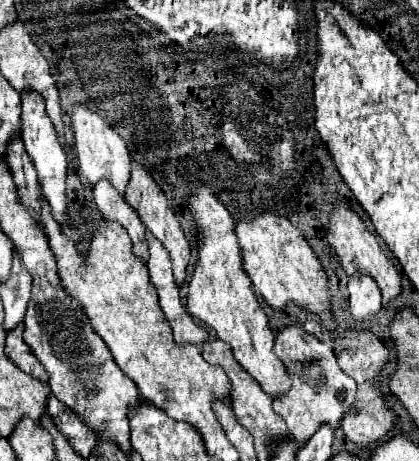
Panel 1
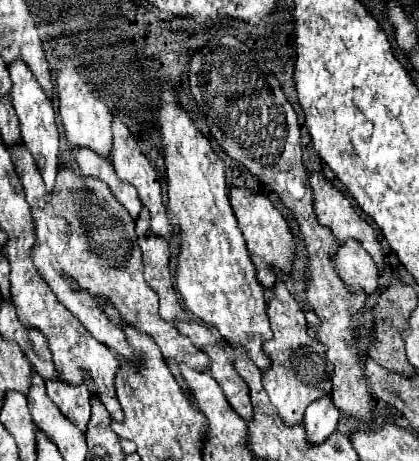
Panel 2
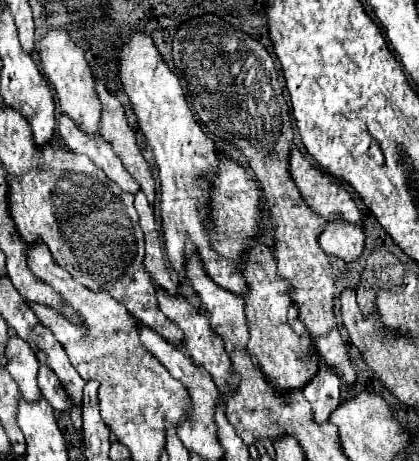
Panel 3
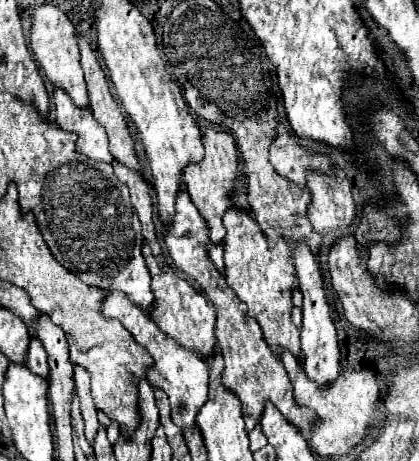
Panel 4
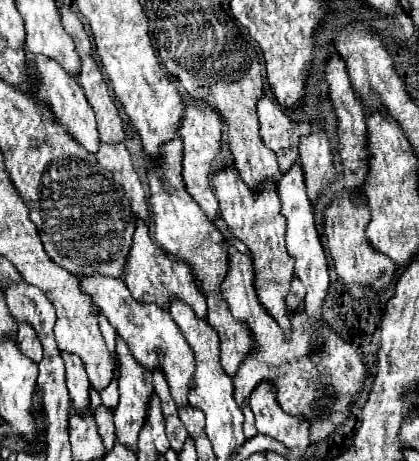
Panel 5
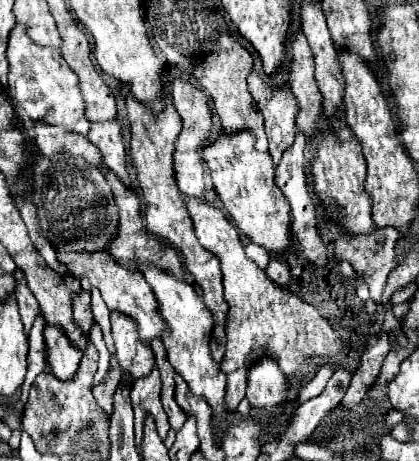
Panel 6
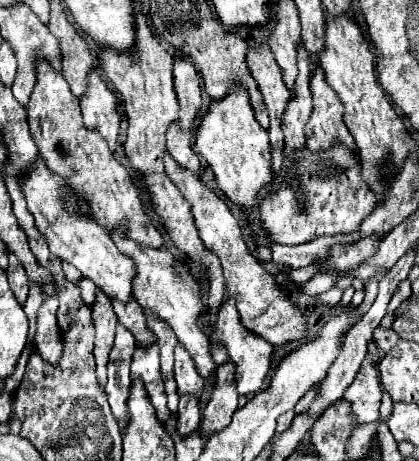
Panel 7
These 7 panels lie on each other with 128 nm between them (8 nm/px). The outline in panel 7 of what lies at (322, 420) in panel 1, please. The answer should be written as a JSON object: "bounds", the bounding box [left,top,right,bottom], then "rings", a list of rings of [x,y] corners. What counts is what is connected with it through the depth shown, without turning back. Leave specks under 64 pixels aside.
{"bounds":[196,88,276,210],"rings":[[[232,88],[232,92],[218,102],[210,102],[208,114],[196,128],[196,152],[208,162],[218,182],[218,190],[242,210],[256,206],[256,196],[262,188],[270,186],[276,178],[272,172],[268,132],[256,122],[248,94],[244,88]]]}

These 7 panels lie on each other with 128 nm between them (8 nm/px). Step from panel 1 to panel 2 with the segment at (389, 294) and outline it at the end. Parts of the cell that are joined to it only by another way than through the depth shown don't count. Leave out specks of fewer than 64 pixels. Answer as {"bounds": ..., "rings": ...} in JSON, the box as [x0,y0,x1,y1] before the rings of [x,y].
{"bounds":[310,174,386,274],"rings":[[[310,174],[310,186],[314,190],[314,208],[316,208],[318,222],[322,226],[330,228],[340,244],[344,244],[348,240],[356,240],[358,244],[362,244],[362,248],[372,256],[374,264],[378,266],[378,274],[382,274],[384,268],[386,268],[386,258],[384,258],[384,252],[380,248],[380,242],[378,242],[374,228],[352,208],[352,202],[340,190],[336,190],[322,174]]]}

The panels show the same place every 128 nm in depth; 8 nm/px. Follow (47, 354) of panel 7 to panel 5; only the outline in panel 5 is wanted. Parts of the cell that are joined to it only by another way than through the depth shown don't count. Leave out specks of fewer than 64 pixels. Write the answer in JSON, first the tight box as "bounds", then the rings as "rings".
{"bounds":[62,352,90,414],"rings":[[[62,352],[62,358],[66,362],[66,382],[68,382],[72,402],[74,402],[74,410],[76,410],[76,414],[88,414],[90,384],[88,384],[88,376],[84,372],[84,364],[78,356],[66,354],[66,352]]]}

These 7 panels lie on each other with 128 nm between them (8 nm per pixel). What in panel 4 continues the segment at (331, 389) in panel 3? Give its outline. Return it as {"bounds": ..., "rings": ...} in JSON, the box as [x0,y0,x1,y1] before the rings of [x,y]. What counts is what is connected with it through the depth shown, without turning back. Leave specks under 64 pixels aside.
{"bounds":[292,244,340,386],"rings":[[[298,244],[292,252],[292,258],[294,258],[296,272],[298,272],[300,290],[304,294],[304,306],[302,306],[304,308],[304,320],[302,320],[300,340],[302,340],[302,352],[306,356],[306,360],[304,360],[302,368],[310,380],[318,382],[320,386],[330,386],[340,374],[340,350],[338,350],[336,328],[334,328],[334,322],[332,322],[330,312],[328,312],[322,272],[318,268],[316,256],[312,256],[312,252],[308,250],[306,244]]]}

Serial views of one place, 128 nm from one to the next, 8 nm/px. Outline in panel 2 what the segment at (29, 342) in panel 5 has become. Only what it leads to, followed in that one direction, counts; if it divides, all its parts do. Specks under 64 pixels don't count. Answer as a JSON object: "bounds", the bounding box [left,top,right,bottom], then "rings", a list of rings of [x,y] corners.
{"bounds":[46,380,90,432],"rings":[[[48,380],[46,390],[50,400],[60,408],[60,412],[72,420],[74,426],[78,426],[82,432],[86,432],[88,420],[90,420],[90,398],[86,386],[72,388],[70,384],[60,384],[58,380]]]}

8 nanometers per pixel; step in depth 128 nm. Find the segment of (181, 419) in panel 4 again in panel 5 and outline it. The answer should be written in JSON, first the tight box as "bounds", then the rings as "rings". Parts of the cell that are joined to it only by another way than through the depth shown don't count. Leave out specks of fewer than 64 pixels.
{"bounds":[80,276,194,408],"rings":[[[82,276],[80,286],[84,292],[92,298],[92,302],[98,306],[98,310],[108,318],[108,322],[114,326],[116,334],[128,344],[132,356],[136,362],[140,362],[146,370],[162,370],[166,376],[166,382],[170,386],[172,398],[178,408],[188,406],[188,392],[194,384],[194,352],[188,346],[186,338],[182,336],[176,322],[170,318],[168,312],[160,310],[154,304],[142,304],[132,298],[126,284],[116,278],[106,276]]]}

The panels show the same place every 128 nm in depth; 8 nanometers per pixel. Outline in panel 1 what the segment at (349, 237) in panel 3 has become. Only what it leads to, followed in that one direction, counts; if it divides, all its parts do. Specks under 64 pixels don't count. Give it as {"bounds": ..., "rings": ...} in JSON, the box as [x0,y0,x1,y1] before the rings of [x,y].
{"bounds":[348,276,382,322],"rings":[[[354,276],[348,282],[350,292],[350,312],[356,322],[370,322],[382,308],[380,288],[370,276]]]}

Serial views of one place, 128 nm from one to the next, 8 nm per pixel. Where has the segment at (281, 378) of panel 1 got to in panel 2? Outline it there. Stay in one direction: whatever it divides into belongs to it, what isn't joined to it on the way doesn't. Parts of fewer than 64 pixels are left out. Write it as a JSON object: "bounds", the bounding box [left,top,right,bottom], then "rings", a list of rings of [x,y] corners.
{"bounds":[156,84,272,372],"rings":[[[170,84],[162,86],[162,106],[156,116],[168,172],[168,210],[180,224],[182,252],[176,268],[178,292],[194,316],[216,328],[226,344],[244,348],[256,368],[266,372],[272,360],[262,348],[262,342],[270,338],[264,288],[256,278],[256,268],[228,200],[224,162],[214,154],[210,140],[198,132],[194,122],[178,106]]]}

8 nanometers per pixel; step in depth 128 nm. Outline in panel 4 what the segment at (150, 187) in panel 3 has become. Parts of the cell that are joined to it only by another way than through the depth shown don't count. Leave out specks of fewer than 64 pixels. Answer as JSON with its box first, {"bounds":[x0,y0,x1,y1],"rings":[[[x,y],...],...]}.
{"bounds":[76,34,142,172],"rings":[[[76,34],[76,40],[78,40],[78,46],[80,46],[80,54],[82,54],[82,68],[84,68],[84,78],[86,78],[86,84],[88,84],[90,108],[92,108],[94,118],[96,118],[96,120],[106,128],[106,132],[108,132],[108,138],[110,138],[110,152],[112,152],[112,156],[114,156],[120,164],[124,164],[124,166],[128,166],[128,168],[132,168],[132,170],[136,170],[136,172],[142,172],[142,168],[138,166],[138,158],[136,158],[136,154],[134,154],[134,142],[132,142],[132,136],[130,136],[126,118],[124,118],[120,106],[116,104],[116,100],[112,98],[112,94],[110,94],[110,90],[108,90],[110,86],[108,86],[108,82],[106,82],[106,76],[104,76],[104,72],[102,72],[98,60],[96,60],[92,48],[88,46],[88,42],[86,42],[80,34]]]}

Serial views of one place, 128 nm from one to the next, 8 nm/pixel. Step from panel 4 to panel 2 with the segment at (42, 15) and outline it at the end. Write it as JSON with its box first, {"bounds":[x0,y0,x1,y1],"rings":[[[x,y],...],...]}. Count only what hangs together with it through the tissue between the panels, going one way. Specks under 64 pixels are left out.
{"bounds":[56,60,112,160],"rings":[[[70,60],[58,62],[56,86],[58,86],[58,96],[60,96],[58,110],[60,110],[62,126],[66,130],[70,150],[88,148],[88,150],[96,152],[98,156],[112,160],[110,158],[110,152],[112,152],[112,114],[106,108],[106,104],[92,94],[90,86],[80,78],[80,74],[76,72],[76,68],[72,66]]]}

